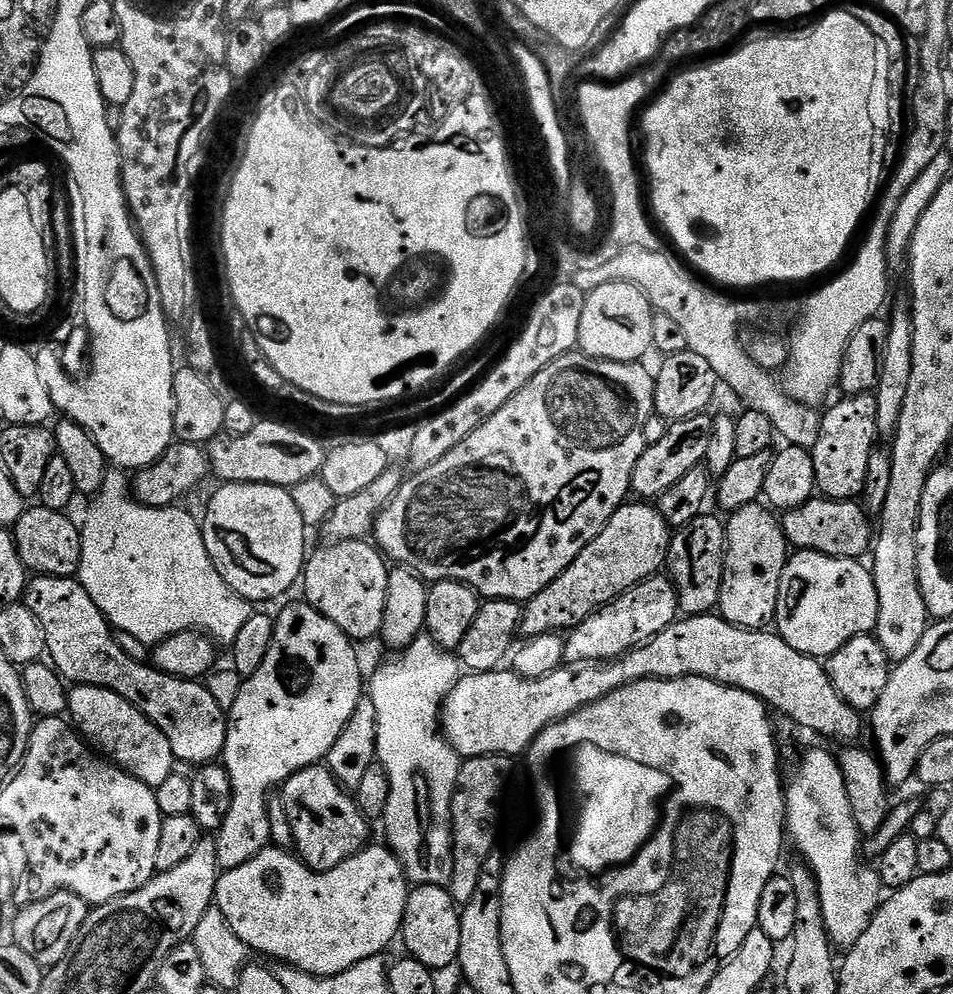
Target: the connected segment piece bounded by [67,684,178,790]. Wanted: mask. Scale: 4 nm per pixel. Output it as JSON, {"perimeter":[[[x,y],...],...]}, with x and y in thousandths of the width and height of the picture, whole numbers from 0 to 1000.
{"perimeter":[[[95,688],[77,691],[71,697],[70,719],[85,741],[102,758],[108,759],[124,773],[145,783],[163,795],[178,783],[187,766],[180,758],[178,746],[162,726],[157,726],[132,702],[110,692],[98,692]]]}

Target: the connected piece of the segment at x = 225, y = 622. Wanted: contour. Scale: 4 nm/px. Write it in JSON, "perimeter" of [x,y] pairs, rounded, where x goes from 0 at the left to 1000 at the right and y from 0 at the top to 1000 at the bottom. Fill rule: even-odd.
{"perimeter":[[[137,494],[131,498],[101,496],[95,504],[97,512],[84,527],[86,541],[86,565],[82,582],[90,598],[99,602],[99,610],[107,614],[122,636],[141,638],[147,646],[163,650],[176,640],[188,636],[213,636],[224,645],[241,650],[250,642],[250,634],[267,619],[267,612],[255,604],[229,577],[213,541],[197,543],[201,539],[201,527],[183,517],[180,511],[154,511],[141,502]]]}

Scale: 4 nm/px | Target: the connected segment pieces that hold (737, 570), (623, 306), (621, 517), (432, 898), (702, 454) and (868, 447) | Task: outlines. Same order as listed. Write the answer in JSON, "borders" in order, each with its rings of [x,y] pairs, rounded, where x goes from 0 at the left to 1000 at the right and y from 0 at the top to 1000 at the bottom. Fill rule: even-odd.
{"borders":[[[[794,505],[767,516],[762,523],[762,532],[763,555],[753,609],[754,619],[767,628],[773,628],[775,632],[801,633],[814,623],[818,587],[829,558],[823,528],[813,514]]],[[[640,284],[636,288],[627,288],[622,294],[616,295],[611,308],[611,324],[607,324],[608,353],[614,358],[622,358],[624,362],[643,362],[654,366],[675,363],[679,354],[685,353],[686,324],[684,319],[686,311],[684,305],[678,300],[674,292],[664,286]]],[[[656,505],[647,511],[646,516],[636,525],[636,529],[625,538],[623,545],[619,545],[594,569],[590,577],[577,590],[569,593],[560,602],[556,602],[548,612],[546,636],[551,641],[573,638],[574,636],[591,637],[593,634],[605,632],[611,625],[619,622],[619,618],[626,612],[636,610],[641,604],[647,604],[655,596],[659,596],[666,588],[673,588],[683,579],[689,578],[698,570],[702,557],[703,532],[701,526],[695,521],[692,510],[680,505]]],[[[443,889],[433,892],[428,899],[422,947],[427,961],[433,962],[443,972],[454,976],[470,974],[483,964],[485,932],[483,931],[484,914],[474,905],[474,899],[464,891]]],[[[743,416],[725,419],[722,423],[710,423],[702,426],[695,445],[686,445],[677,450],[669,461],[669,469],[665,469],[662,494],[677,504],[687,504],[711,481],[724,477],[724,473],[736,470],[741,461],[741,453],[745,449],[748,420]]],[[[918,397],[886,398],[868,415],[860,420],[860,436],[858,445],[850,453],[854,465],[856,489],[861,500],[870,503],[894,503],[901,500],[909,485],[909,469],[913,469],[913,457],[920,450],[919,422],[921,421],[921,404]]]]}

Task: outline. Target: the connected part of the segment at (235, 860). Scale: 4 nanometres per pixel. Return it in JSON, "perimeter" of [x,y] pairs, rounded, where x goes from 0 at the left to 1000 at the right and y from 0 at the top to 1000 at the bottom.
{"perimeter":[[[322,606],[314,607],[296,613],[294,620],[289,621],[290,633],[279,666],[275,666],[269,677],[253,687],[246,710],[237,716],[239,737],[233,768],[241,779],[243,810],[241,819],[237,819],[237,827],[233,827],[225,841],[227,868],[235,875],[262,867],[267,859],[282,852],[285,844],[281,822],[283,802],[305,781],[313,779],[313,775],[343,766],[350,746],[355,746],[363,726],[367,726],[367,718],[371,718],[384,696],[384,684],[378,681],[378,664],[369,653],[373,652],[370,645],[355,634],[346,622],[329,614]]]}

